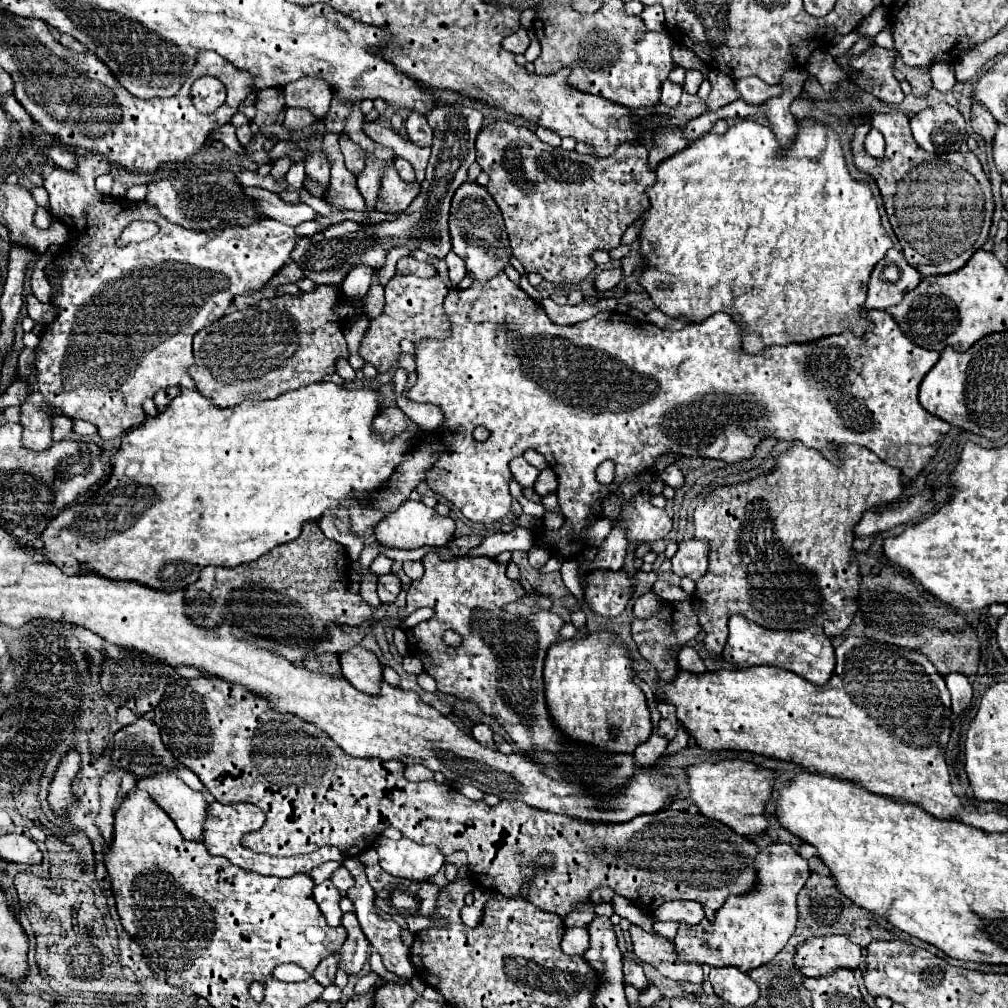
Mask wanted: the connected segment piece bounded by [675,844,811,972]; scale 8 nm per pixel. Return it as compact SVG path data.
M771 844L763 848L759 856L755 858L755 864L757 864L759 886L745 896L729 896L725 904L717 910L715 922L703 920L701 924L695 924L695 926L679 924L679 932L675 936L675 948L683 962L697 962L697 964L713 966L713 968L735 966L741 972L751 972L753 968L769 964L775 958L775 954L783 950L783 946L791 938L797 924L797 904L795 904L797 892L805 886L811 870L807 866L807 860L801 858L791 844Z

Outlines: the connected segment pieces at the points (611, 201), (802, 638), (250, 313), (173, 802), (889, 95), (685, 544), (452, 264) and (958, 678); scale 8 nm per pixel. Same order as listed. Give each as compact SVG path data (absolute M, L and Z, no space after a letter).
M497 122L481 130L477 136L477 164L489 174L487 192L493 196L503 214L513 256L527 272L537 272L553 284L581 282L595 268L591 254L595 250L617 248L623 232L645 210L649 210L645 188L655 182L655 172L647 168L647 156L649 150L645 146L633 144L619 146L607 158L597 158L593 154L581 156L575 150L567 152L563 148L543 144L535 132L509 122Z
M731 616L729 618L729 638L723 650L723 658L737 666L737 668L749 668L749 666L777 666L791 670L799 674L801 678L823 686L829 682L833 668L835 668L835 652L831 640L825 636L823 628L811 626L807 630L767 630L761 628L743 616Z
M317 284L313 292L301 292L297 296L291 296L291 294L285 294L285 296L277 296L277 298L271 298L271 300L261 300L257 304L253 304L251 308L247 308L245 312L237 310L237 312L231 312L231 314L225 314L223 318L219 318L215 324L203 328L201 332L195 334L193 338L193 356L195 356L195 364L189 368L189 374L191 378L197 382L197 388L203 396L211 398L211 402L217 406L217 408L233 408L237 404L241 404L243 400L271 400L271 398L277 398L281 394L285 394L287 390L295 390L299 386L307 386L307 384L315 384L315 382L321 382L323 376L327 374L335 374L335 366L337 366L337 360L339 358L349 358L349 348L347 348L347 342L345 342L345 336L343 336L343 328L345 328L345 320L339 320L333 312L333 306L341 304L343 302L343 294L341 294L341 286L333 286L333 284Z
M159 774L153 778L143 778L135 786L145 790L149 798L163 808L163 812L175 822L185 840L201 842L203 838L203 820L207 812L207 798L201 792L191 790L175 774Z
M873 44L861 56L851 58L847 72L863 92L873 94L887 104L901 104L905 96L897 78L893 76L895 54L895 50L885 50Z
M689 538L679 542L679 550L673 556L673 572L677 576L687 576L691 580L699 580L707 572L707 558L709 558L711 546L707 540L699 538Z
M449 252L447 258L445 258L445 262L449 266L449 280L453 284L459 284L463 280L463 276L465 276L465 264L463 264L463 260L455 252Z
M949 672L945 676L945 682L947 682L947 688L953 698L953 712L961 714L971 704L973 686L969 684L969 678L963 676L961 672Z

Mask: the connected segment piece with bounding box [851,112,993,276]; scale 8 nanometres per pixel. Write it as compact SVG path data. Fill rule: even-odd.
M873 112L867 124L857 126L851 150L857 170L869 174L877 182L889 222L903 246L903 256L921 276L941 276L961 270L987 242L993 196L991 184L973 152L931 156L919 148L909 128L909 116L901 112ZM871 128L877 128L885 138L883 158L871 158L863 150L863 138Z

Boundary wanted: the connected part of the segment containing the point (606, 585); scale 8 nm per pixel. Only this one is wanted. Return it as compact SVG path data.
M625 568L613 570L595 570L587 574L585 580L585 602L587 606L605 618L619 616L635 590L633 576Z

